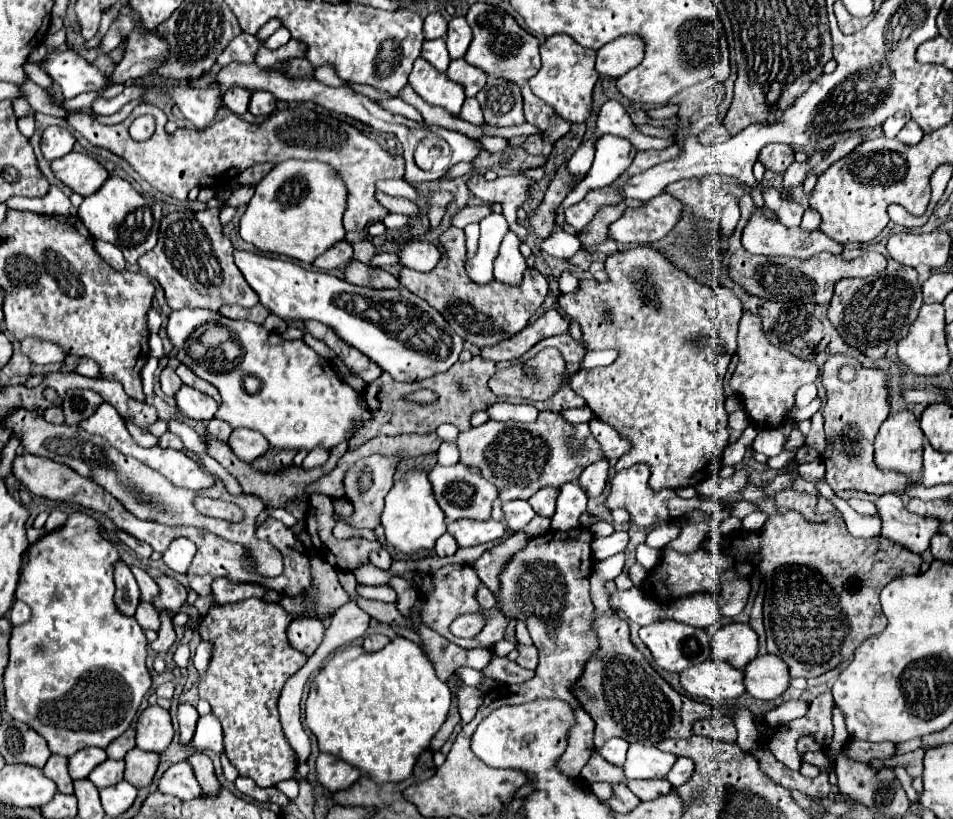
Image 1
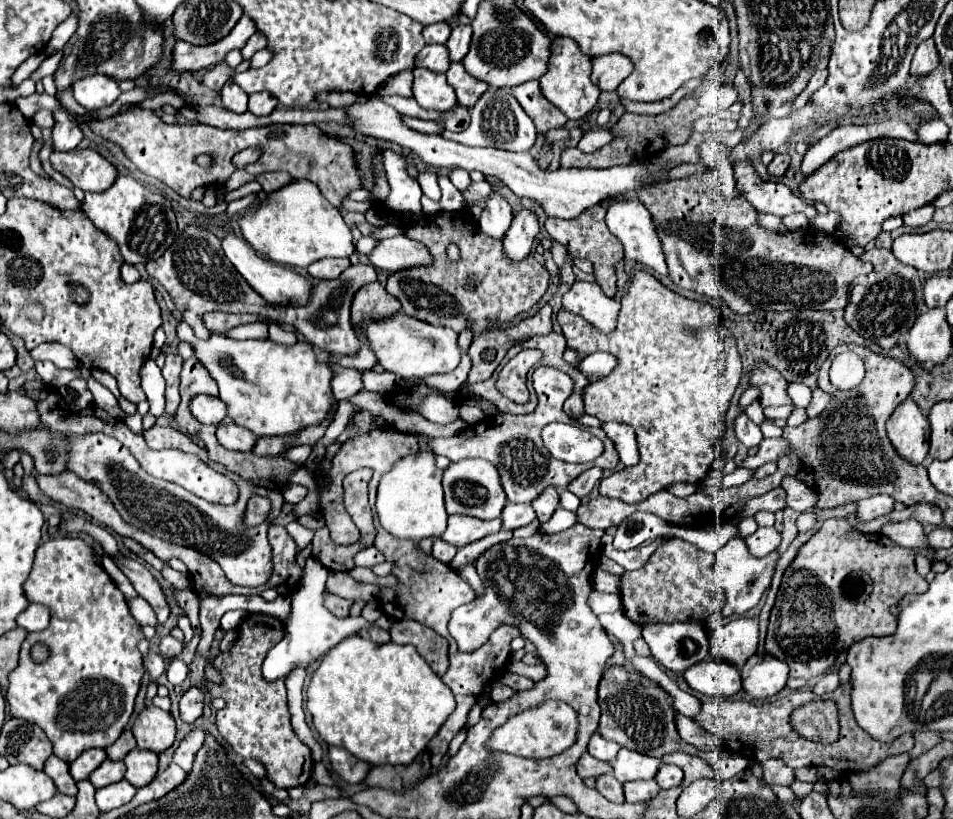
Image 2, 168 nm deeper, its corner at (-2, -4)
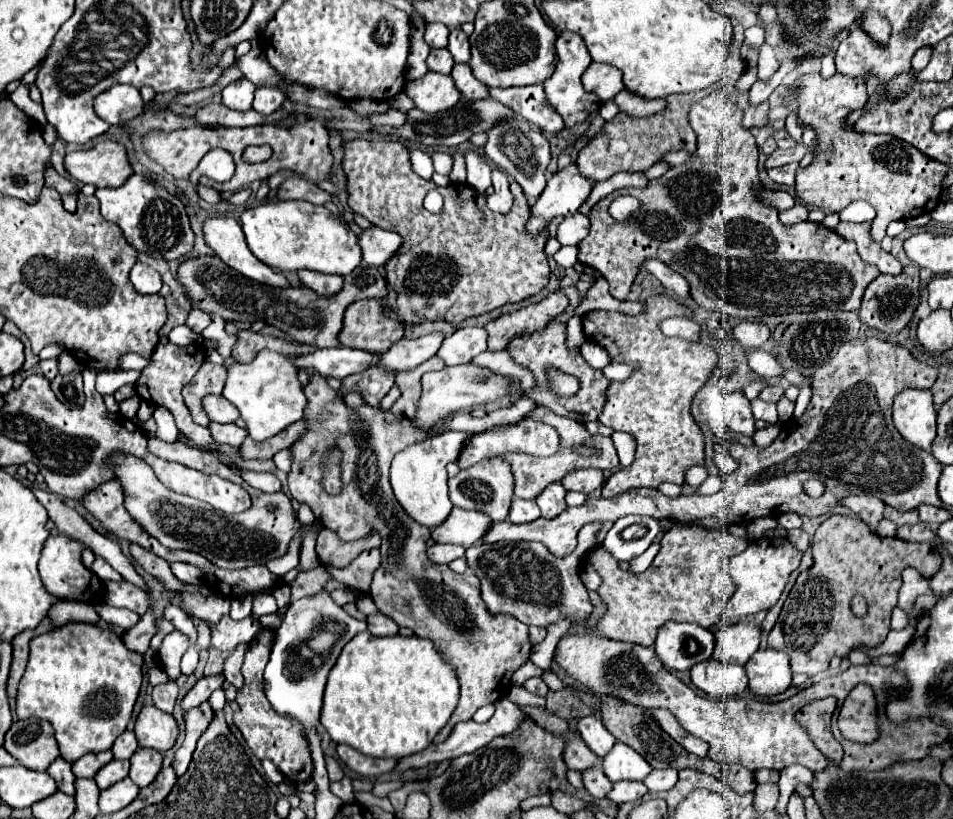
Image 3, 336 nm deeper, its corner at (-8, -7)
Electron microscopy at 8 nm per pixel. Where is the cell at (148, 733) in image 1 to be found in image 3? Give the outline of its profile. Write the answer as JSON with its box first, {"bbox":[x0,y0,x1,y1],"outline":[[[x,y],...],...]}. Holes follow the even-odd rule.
{"bbox":[135,707,179,753],"outline":[[[143,707],[135,723],[135,735],[139,743],[157,743],[157,745],[141,745],[141,747],[153,747],[155,751],[165,753],[175,745],[179,737],[179,725],[173,719],[173,715],[157,707]]]}

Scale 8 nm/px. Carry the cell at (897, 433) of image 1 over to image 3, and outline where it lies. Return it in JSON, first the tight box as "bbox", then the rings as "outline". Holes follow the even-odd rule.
{"bbox":[893,389,935,451],"outline":[[[907,389],[895,397],[893,425],[903,439],[931,451],[935,439],[935,409],[929,389]]]}

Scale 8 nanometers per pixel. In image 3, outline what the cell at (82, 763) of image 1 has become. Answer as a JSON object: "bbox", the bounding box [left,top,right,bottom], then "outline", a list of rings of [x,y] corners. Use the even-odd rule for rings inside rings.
{"bbox":[73,751,113,777],"outline":[[[103,751],[103,753],[89,753],[85,757],[81,757],[79,761],[73,763],[73,775],[75,777],[93,777],[103,765],[107,765],[113,759],[111,751]]]}

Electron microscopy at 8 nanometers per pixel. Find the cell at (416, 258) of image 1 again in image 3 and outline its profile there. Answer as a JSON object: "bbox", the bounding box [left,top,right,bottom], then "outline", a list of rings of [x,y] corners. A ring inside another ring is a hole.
{"bbox":[359,227,401,267],"outline":[[[371,227],[359,237],[363,259],[373,267],[383,267],[401,247],[401,237],[393,231]]]}

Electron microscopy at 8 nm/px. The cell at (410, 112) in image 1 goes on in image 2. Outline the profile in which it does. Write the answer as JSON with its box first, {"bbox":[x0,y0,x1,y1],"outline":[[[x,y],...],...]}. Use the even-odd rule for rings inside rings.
{"bbox":[441,90,537,152],"outline":[[[487,90],[479,102],[471,108],[471,124],[465,132],[453,134],[445,130],[441,134],[444,138],[449,138],[453,142],[465,144],[465,146],[491,146],[499,150],[511,150],[511,152],[525,152],[531,150],[535,140],[537,140],[537,130],[531,122],[531,118],[519,108],[519,102],[505,90]]]}

